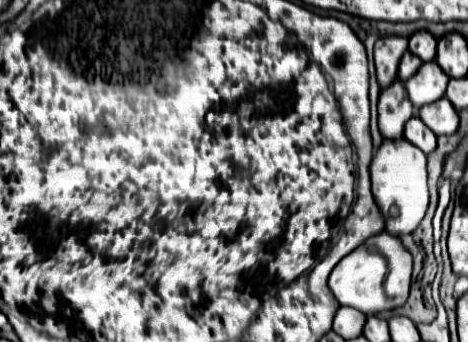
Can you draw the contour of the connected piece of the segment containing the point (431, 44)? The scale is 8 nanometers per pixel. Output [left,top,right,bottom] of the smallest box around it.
[410,30,436,62]

